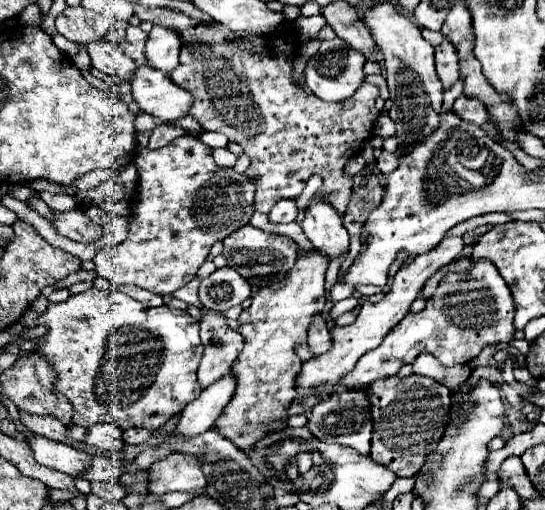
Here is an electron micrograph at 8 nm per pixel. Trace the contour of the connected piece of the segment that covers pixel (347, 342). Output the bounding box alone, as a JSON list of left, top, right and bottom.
[296,235,466,389]

